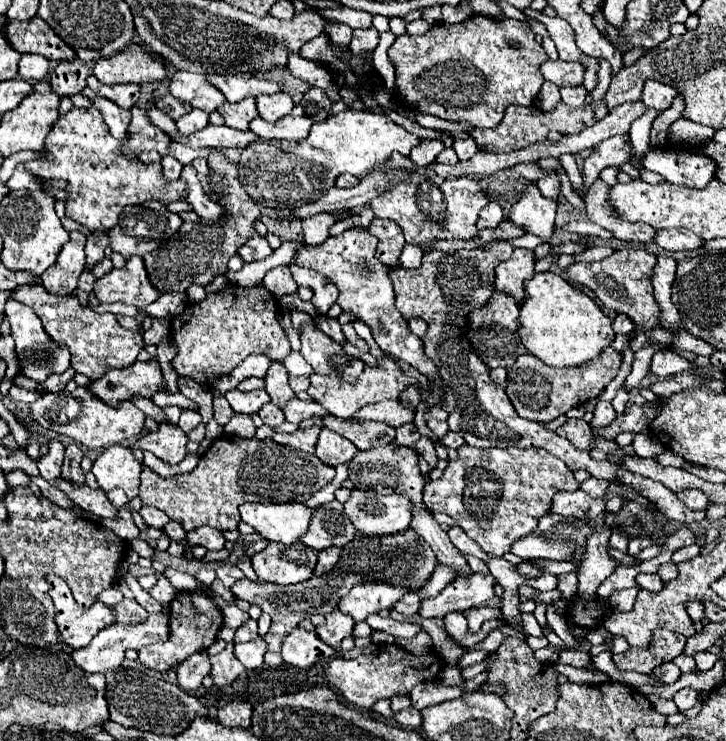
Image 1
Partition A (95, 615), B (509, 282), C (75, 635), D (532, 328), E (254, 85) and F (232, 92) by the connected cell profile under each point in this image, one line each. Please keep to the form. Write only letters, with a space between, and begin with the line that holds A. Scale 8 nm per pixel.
A C
B
D
E F

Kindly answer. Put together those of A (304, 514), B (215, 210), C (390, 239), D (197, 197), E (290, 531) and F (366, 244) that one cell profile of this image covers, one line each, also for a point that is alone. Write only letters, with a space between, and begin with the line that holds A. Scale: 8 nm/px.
A E
B D
C
F

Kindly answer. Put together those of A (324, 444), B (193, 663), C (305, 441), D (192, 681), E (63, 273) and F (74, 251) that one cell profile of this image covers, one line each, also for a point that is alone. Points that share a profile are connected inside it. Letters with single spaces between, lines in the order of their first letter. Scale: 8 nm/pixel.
A
B D
C
E F

